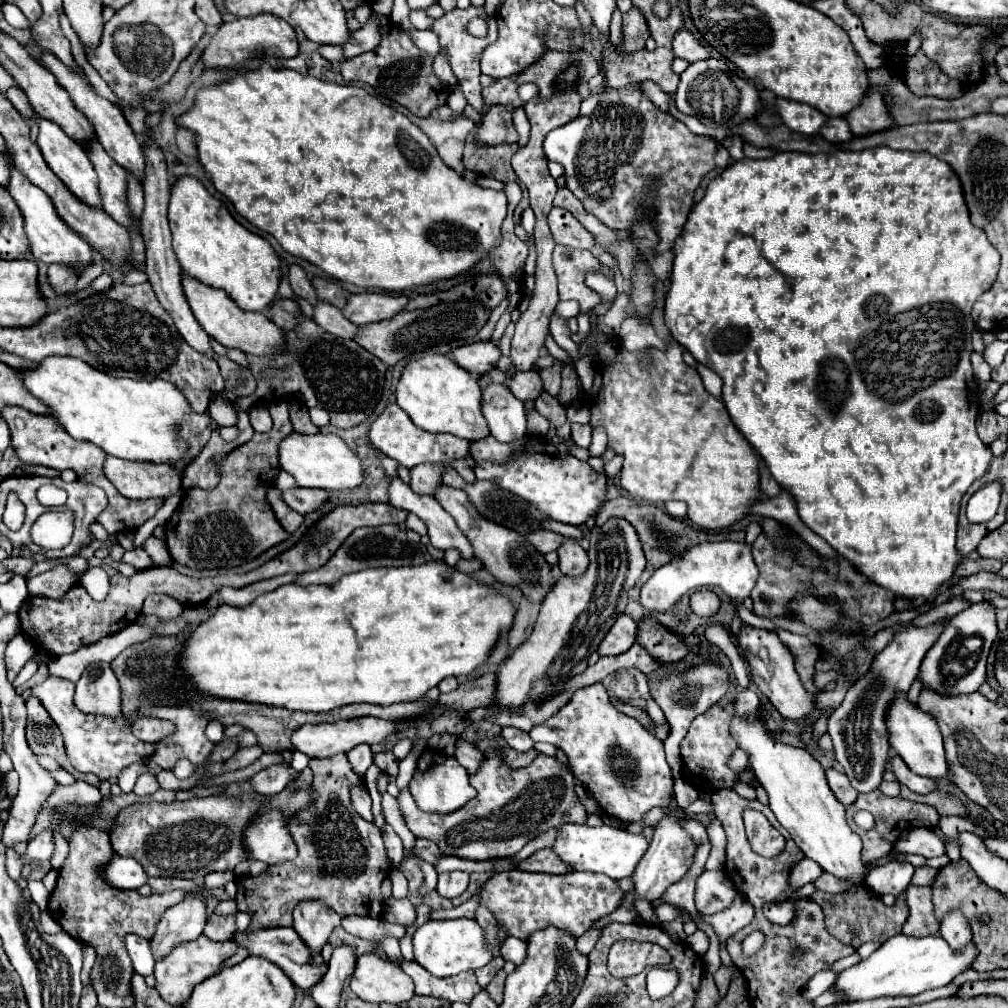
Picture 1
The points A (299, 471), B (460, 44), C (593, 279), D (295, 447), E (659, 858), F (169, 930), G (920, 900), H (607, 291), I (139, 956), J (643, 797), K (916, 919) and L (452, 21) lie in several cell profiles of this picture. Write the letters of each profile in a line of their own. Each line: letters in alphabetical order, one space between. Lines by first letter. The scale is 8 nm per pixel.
A D
B L
C H
E
F
G K
I
J

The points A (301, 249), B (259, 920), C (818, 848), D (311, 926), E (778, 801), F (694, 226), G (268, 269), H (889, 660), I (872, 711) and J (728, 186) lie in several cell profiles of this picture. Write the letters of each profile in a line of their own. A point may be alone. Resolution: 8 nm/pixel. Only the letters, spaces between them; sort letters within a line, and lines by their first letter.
A
B
C E
D
F J
G
H I

